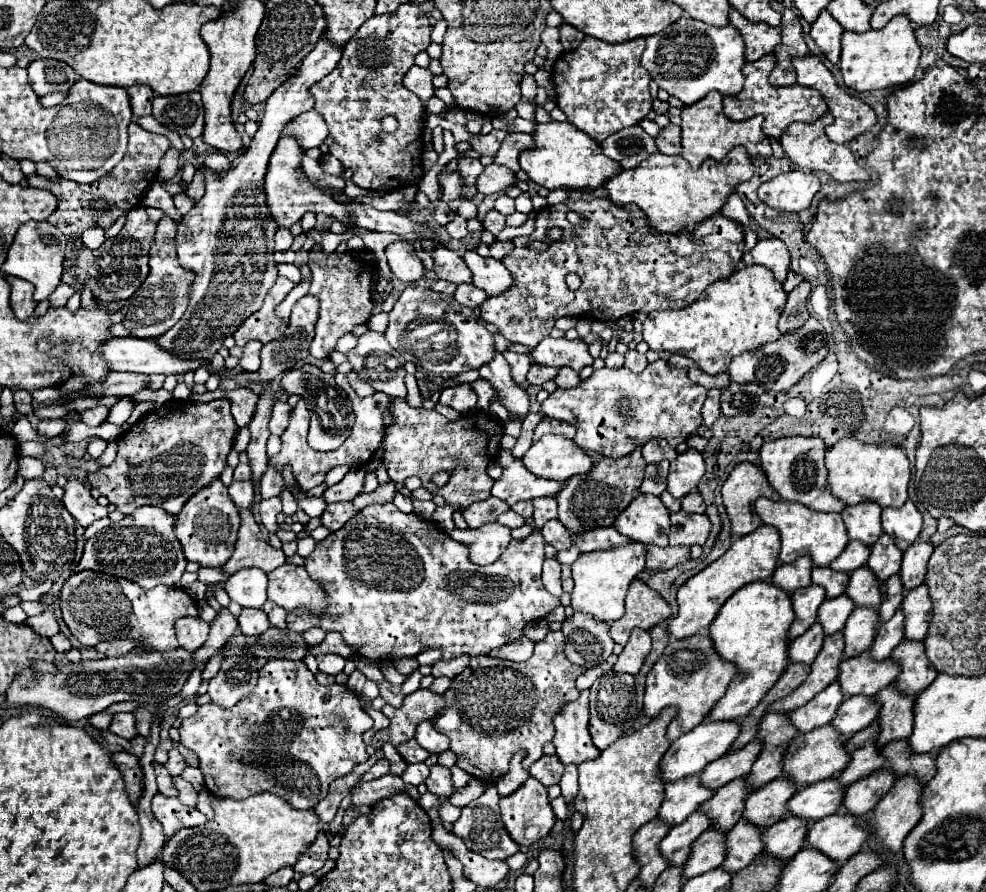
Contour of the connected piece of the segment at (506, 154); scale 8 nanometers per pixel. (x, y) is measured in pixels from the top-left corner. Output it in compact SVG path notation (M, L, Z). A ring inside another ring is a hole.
M510 132L510 134L504 138L500 150L496 152L494 162L510 168L512 172L518 172L518 170L520 170L520 168L518 168L518 156L520 156L522 148L530 148L530 144L534 144L534 140L532 140L530 134Z

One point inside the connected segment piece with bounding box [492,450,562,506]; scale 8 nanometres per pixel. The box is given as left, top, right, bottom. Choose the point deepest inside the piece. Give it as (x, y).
(516, 483)

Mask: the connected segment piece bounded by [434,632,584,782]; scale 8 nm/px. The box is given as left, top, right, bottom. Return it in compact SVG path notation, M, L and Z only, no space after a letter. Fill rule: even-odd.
M548 632L544 640L534 644L534 654L526 662L474 656L470 658L470 664L464 668L464 672L452 678L452 684L444 694L446 706L436 714L434 724L442 734L450 738L450 750L456 754L456 764L464 772L482 782L494 782L502 774L506 774L508 762L518 750L526 750L526 758L522 760L524 768L530 768L530 764L542 756L544 744L554 738L552 718L562 704L578 698L580 692L574 682L584 672L584 668L578 668L576 664L570 664L570 660L566 660L562 652L562 640L562 632Z

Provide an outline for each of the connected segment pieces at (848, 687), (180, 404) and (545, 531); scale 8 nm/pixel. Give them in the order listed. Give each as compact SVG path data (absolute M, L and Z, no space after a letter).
M866 652L856 658L846 658L838 666L836 682L844 696L874 696L878 690L886 688L898 676L898 664L890 658L884 662L874 662Z
M226 398L206 404L170 400L122 434L118 438L116 460L110 468L86 474L84 482L90 488L98 488L122 514L130 514L144 504L178 514L194 492L222 474L236 432L238 426L230 414L230 400Z
M548 520L544 526L542 526L542 536L548 544L552 544L556 550L566 550L570 548L572 544L572 538L570 534L566 532L566 528L562 528L562 524L558 524L558 520Z

